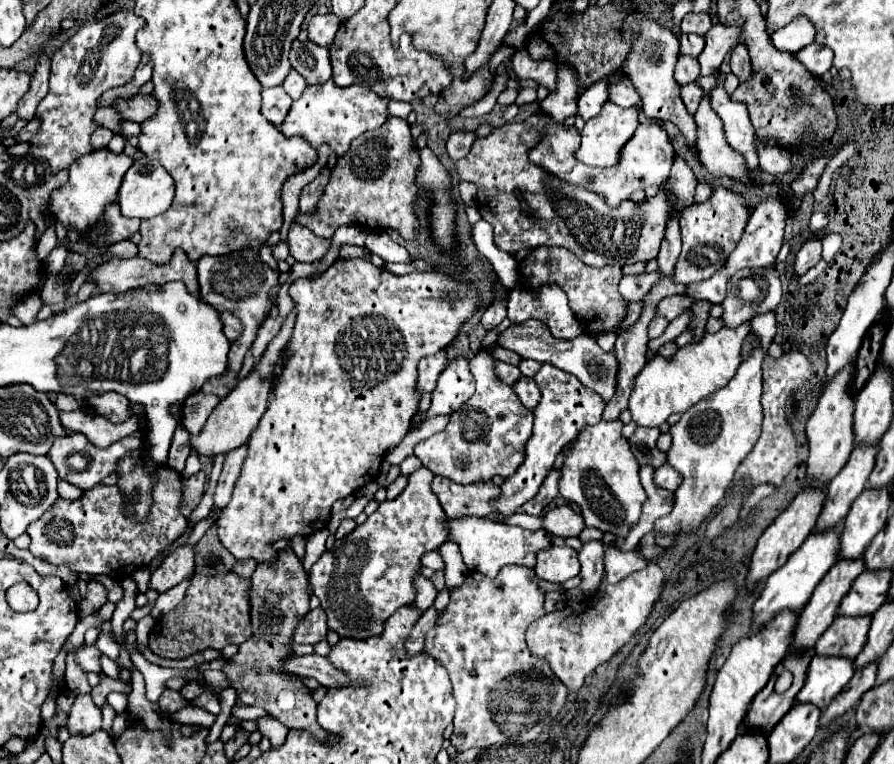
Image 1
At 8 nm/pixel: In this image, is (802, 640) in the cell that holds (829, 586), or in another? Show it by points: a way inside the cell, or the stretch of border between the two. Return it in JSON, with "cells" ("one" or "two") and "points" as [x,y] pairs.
{"cells":"one","points":[[811,613]]}

